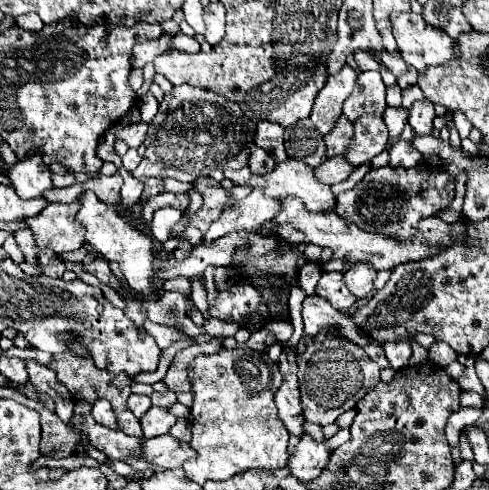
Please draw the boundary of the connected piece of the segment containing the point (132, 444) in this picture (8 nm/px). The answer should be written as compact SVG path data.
M73 415L71 425L77 431L83 431L89 437L89 443L113 461L121 461L125 457L141 457L139 447L143 439L129 439L129 435L125 435L121 429L101 427L91 415Z

